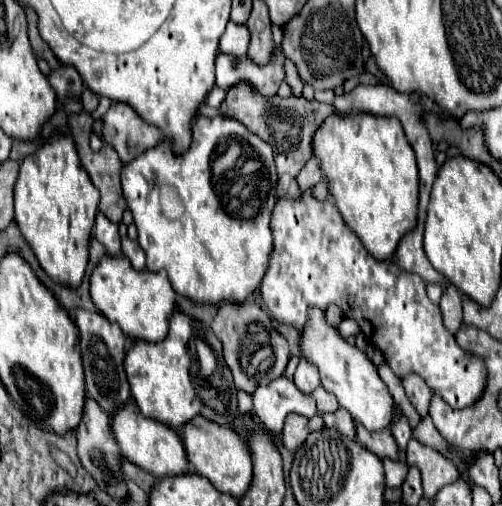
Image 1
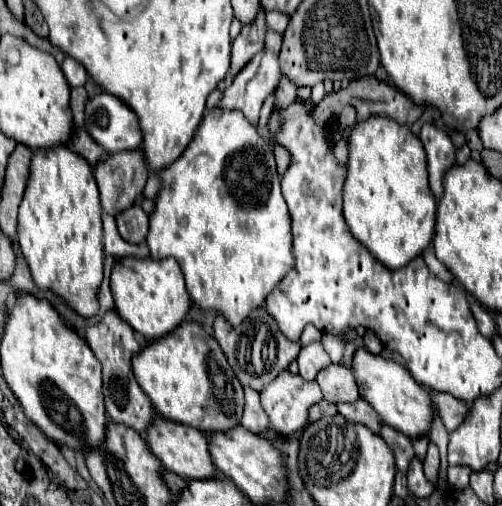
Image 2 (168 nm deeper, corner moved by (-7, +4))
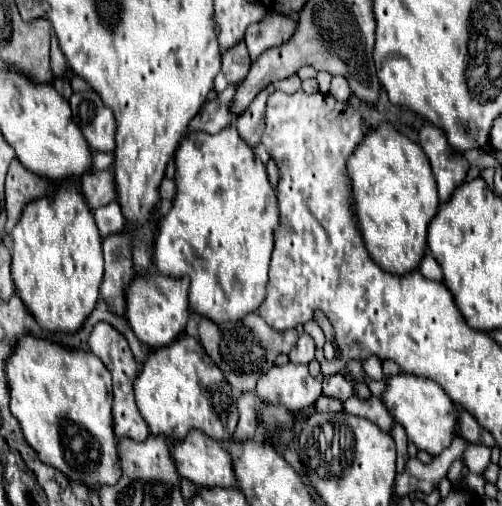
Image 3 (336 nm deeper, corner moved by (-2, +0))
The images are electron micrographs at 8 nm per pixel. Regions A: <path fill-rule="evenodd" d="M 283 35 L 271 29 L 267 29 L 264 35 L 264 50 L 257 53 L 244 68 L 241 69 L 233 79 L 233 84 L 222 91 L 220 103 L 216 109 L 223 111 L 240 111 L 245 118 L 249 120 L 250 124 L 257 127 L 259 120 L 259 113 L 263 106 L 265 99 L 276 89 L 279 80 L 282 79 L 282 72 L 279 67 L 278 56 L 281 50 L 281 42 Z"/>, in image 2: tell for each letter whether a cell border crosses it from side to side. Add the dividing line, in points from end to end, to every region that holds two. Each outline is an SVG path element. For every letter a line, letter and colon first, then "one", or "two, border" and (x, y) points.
A: one

